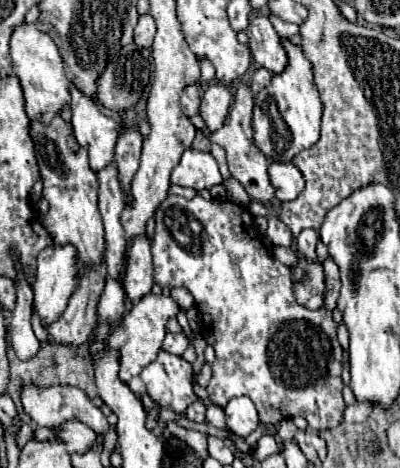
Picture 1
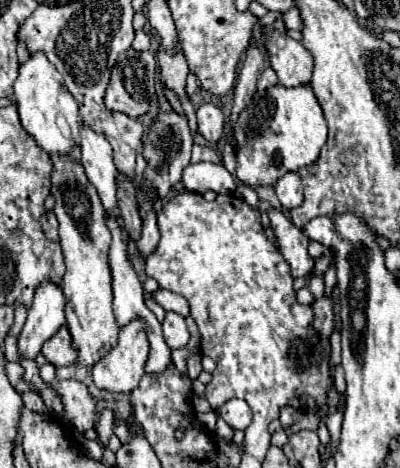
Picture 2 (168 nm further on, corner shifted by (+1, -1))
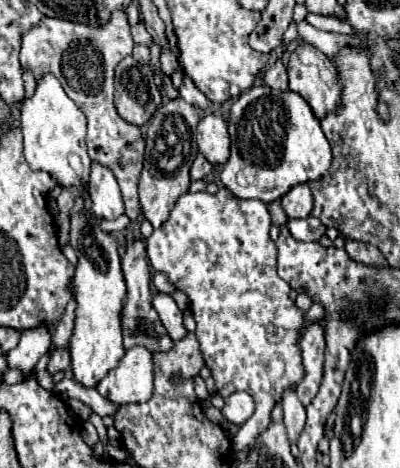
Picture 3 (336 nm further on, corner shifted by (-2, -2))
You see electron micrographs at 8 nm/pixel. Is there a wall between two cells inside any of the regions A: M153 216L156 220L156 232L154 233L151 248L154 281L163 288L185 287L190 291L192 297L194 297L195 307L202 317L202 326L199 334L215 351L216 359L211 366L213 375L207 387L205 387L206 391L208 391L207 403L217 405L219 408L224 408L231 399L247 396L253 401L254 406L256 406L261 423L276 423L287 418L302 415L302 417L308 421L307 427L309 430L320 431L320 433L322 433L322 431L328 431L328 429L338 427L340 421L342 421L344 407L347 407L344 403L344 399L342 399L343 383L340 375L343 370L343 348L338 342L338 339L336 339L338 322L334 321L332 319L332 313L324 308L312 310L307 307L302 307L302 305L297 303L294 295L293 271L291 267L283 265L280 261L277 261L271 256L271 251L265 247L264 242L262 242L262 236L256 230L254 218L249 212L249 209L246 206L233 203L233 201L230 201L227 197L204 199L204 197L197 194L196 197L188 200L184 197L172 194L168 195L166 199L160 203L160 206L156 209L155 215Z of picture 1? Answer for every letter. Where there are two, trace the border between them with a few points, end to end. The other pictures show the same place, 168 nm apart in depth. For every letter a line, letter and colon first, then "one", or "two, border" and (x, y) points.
A: one

